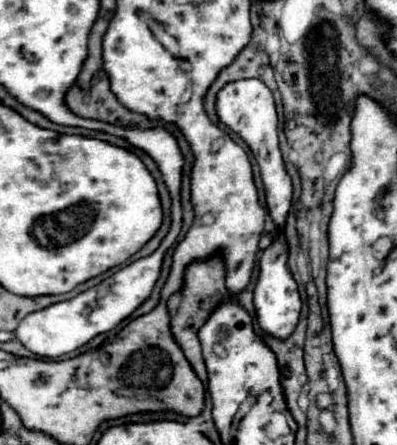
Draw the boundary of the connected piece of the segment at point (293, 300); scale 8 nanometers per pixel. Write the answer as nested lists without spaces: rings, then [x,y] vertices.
[[[267,248],[263,254],[261,254],[261,262],[259,262],[259,280],[257,280],[257,286],[255,286],[255,310],[257,310],[257,322],[259,326],[273,334],[275,338],[287,338],[297,322],[299,322],[299,314],[301,314],[301,296],[299,296],[299,290],[297,290],[297,282],[293,280],[293,274],[287,266],[287,252],[275,256],[275,252],[271,248]]]

